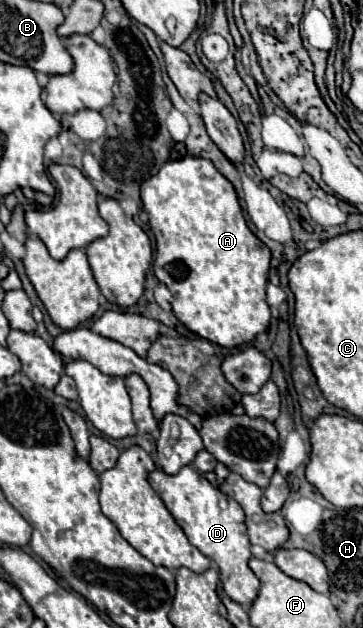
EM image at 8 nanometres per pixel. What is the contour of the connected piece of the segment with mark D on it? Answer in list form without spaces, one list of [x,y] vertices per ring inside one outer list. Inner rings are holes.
[[[182,467],[182,471],[178,475],[166,475],[164,471],[156,469],[154,473],[150,473],[148,481],[150,481],[152,489],[164,501],[164,505],[170,511],[170,515],[174,517],[174,521],[186,533],[188,541],[200,553],[204,553],[208,559],[212,559],[218,565],[226,595],[232,601],[236,601],[248,609],[258,595],[260,581],[248,567],[252,553],[250,553],[250,541],[248,541],[246,525],[244,525],[242,507],[236,501],[228,499],[218,487],[208,483],[192,467]]]

